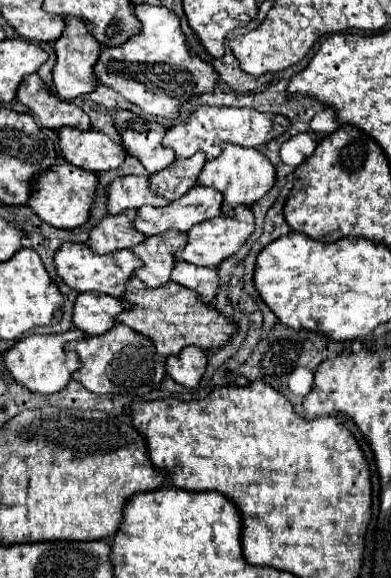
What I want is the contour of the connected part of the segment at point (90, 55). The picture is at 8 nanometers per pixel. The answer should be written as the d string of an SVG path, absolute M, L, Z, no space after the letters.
M76 16L66 18L66 30L54 42L54 50L56 50L56 66L52 70L52 78L56 92L62 100L74 100L78 96L86 96L92 90L96 90L98 80L94 76L94 64L100 56L102 44L96 42L96 38L92 38L92 32L88 30L88 26L84 26L82 20L78 20Z

